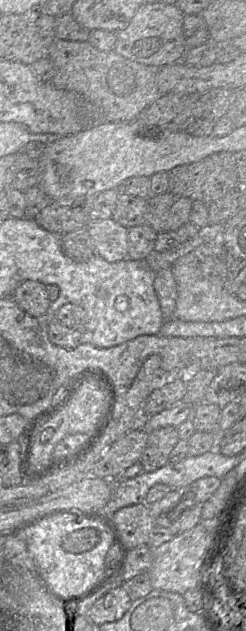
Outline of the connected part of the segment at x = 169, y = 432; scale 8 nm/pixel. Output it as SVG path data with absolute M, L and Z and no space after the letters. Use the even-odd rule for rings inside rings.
M164 427L149 432L140 463L144 472L153 472L169 463L169 455L180 441L178 427Z

